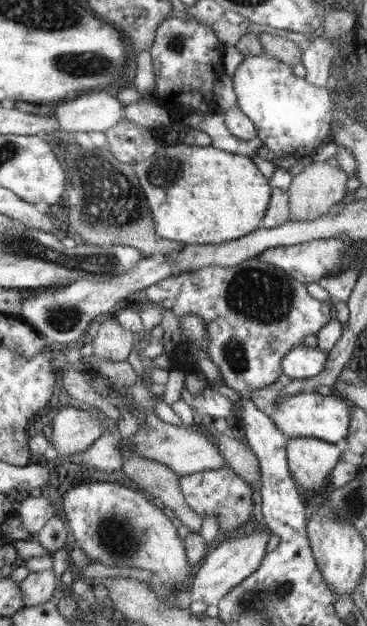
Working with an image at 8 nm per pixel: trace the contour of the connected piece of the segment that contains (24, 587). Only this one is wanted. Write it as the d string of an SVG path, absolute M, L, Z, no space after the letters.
M52 569L41 572L31 572L18 583L25 606L39 605L49 601L55 591L57 577Z

